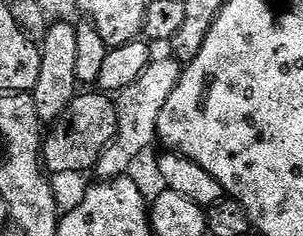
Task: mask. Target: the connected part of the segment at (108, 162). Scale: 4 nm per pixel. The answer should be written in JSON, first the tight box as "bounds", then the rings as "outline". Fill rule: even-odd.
{"bounds":[96,58,183,178],"outline":[[[176,58],[169,60],[150,59],[147,70],[127,86],[127,90],[116,93],[117,136],[105,148],[105,153],[97,160],[96,175],[101,178],[123,176],[130,171],[129,167],[148,150],[157,140],[159,114],[163,114],[163,106],[167,106],[167,98],[171,98],[171,90],[179,82],[183,71],[182,61]]]}

